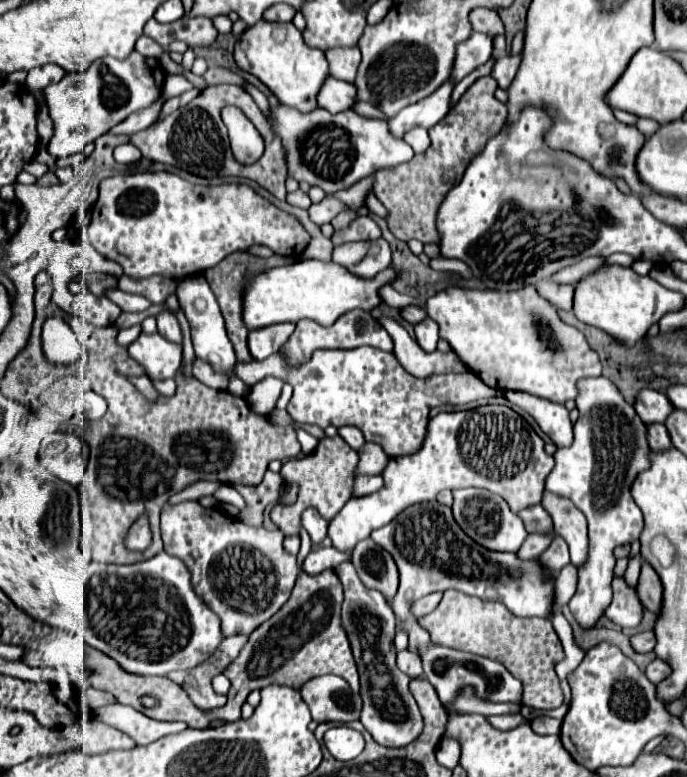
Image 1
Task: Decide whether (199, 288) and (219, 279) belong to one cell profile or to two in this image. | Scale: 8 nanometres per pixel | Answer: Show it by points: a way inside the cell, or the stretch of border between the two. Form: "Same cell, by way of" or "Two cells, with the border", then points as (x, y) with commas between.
Two cells, with the border (203, 273), (214, 291), (222, 316), (225, 318), (228, 336), (234, 345), (238, 358)

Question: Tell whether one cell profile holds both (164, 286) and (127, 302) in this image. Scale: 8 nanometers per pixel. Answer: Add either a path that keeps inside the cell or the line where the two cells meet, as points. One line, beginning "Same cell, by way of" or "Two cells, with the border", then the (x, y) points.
Two cells, with the border (117, 287), (126, 292), (141, 294), (148, 298), (153, 305)

